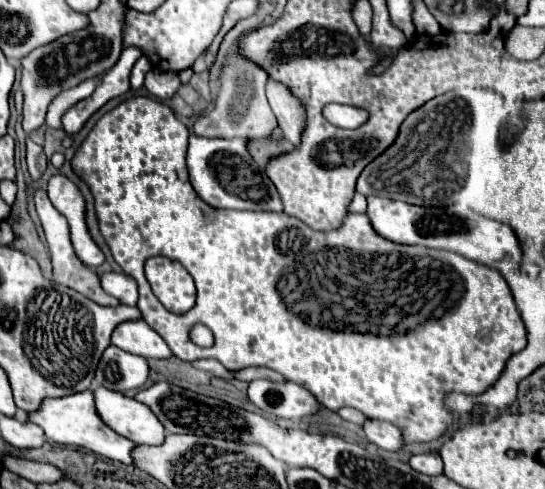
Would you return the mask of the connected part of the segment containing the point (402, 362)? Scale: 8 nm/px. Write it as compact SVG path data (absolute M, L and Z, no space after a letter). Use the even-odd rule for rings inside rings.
M135 96L135 98L129 98L129 100L121 102L119 106L115 106L111 112L107 112L95 124L95 128L91 130L87 140L81 144L79 152L75 154L75 158L71 162L73 170L87 182L87 186L93 192L93 198L97 200L99 228L101 228L105 242L109 244L109 250L111 250L115 262L123 268L125 274L133 276L139 284L137 308L141 312L141 318L167 342L173 356L177 356L185 362L193 362L199 358L217 358L231 372L237 372L237 370L247 368L247 366L267 366L267 368L283 374L287 380L297 382L299 386L307 388L311 394L315 394L319 404L325 406L327 410L337 412L343 406L351 406L355 410L361 410L367 418L385 420L385 422L399 426L403 430L405 442L429 442L433 438L439 438L445 432L445 428L455 420L455 416L445 410L445 394L449 394L449 392L483 394L501 376L501 372L505 370L505 362L513 354L521 352L527 346L525 324L517 312L517 306L513 302L513 296L509 292L507 282L503 280L501 274L497 274L497 270L487 268L483 264L477 264L473 260L467 260L467 258L457 256L457 254L447 252L447 250L433 250L433 248L425 248L425 246L405 246L405 244L389 242L387 238L379 236L373 230L367 214L349 212L337 230L319 232L319 230L313 230L307 224L303 224L299 218L287 216L285 212L243 212L243 210L211 208L201 198L197 198L195 190L189 186L187 166L185 166L187 138L189 138L189 132L187 132L185 124L181 124L175 118L173 110L167 104L153 100L153 98L147 98L147 96ZM151 256L167 256L171 260L179 260L185 266L185 270L193 276L193 280L197 284L197 304L185 316L175 316L175 314L167 312L161 306L161 302L153 296L151 286L143 274L143 264ZM399 298L403 300L403 324L415 324L411 330L403 330L403 326L399 326ZM197 322L209 326L211 332L215 334L215 344L211 348L199 348L189 340L189 328Z

